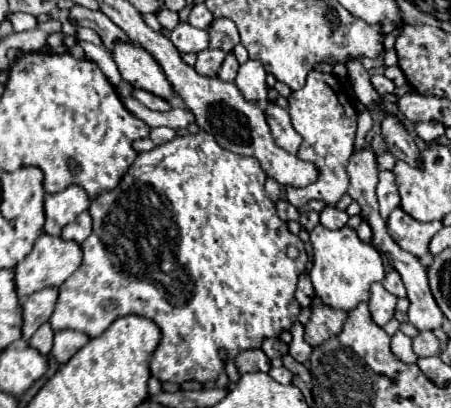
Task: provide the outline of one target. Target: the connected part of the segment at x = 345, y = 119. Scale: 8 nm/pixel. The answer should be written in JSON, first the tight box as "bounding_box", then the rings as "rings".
{"bounding_box":[287,71,357,207],"rings":[[[311,71],[307,75],[307,83],[303,89],[293,91],[289,95],[289,115],[295,131],[303,137],[303,143],[297,151],[297,157],[303,161],[315,163],[319,175],[317,181],[303,189],[287,189],[287,201],[295,207],[307,205],[311,199],[321,199],[327,205],[335,205],[349,187],[347,163],[353,155],[355,131],[357,131],[357,111],[343,91],[335,91],[335,77],[319,71]]]}

